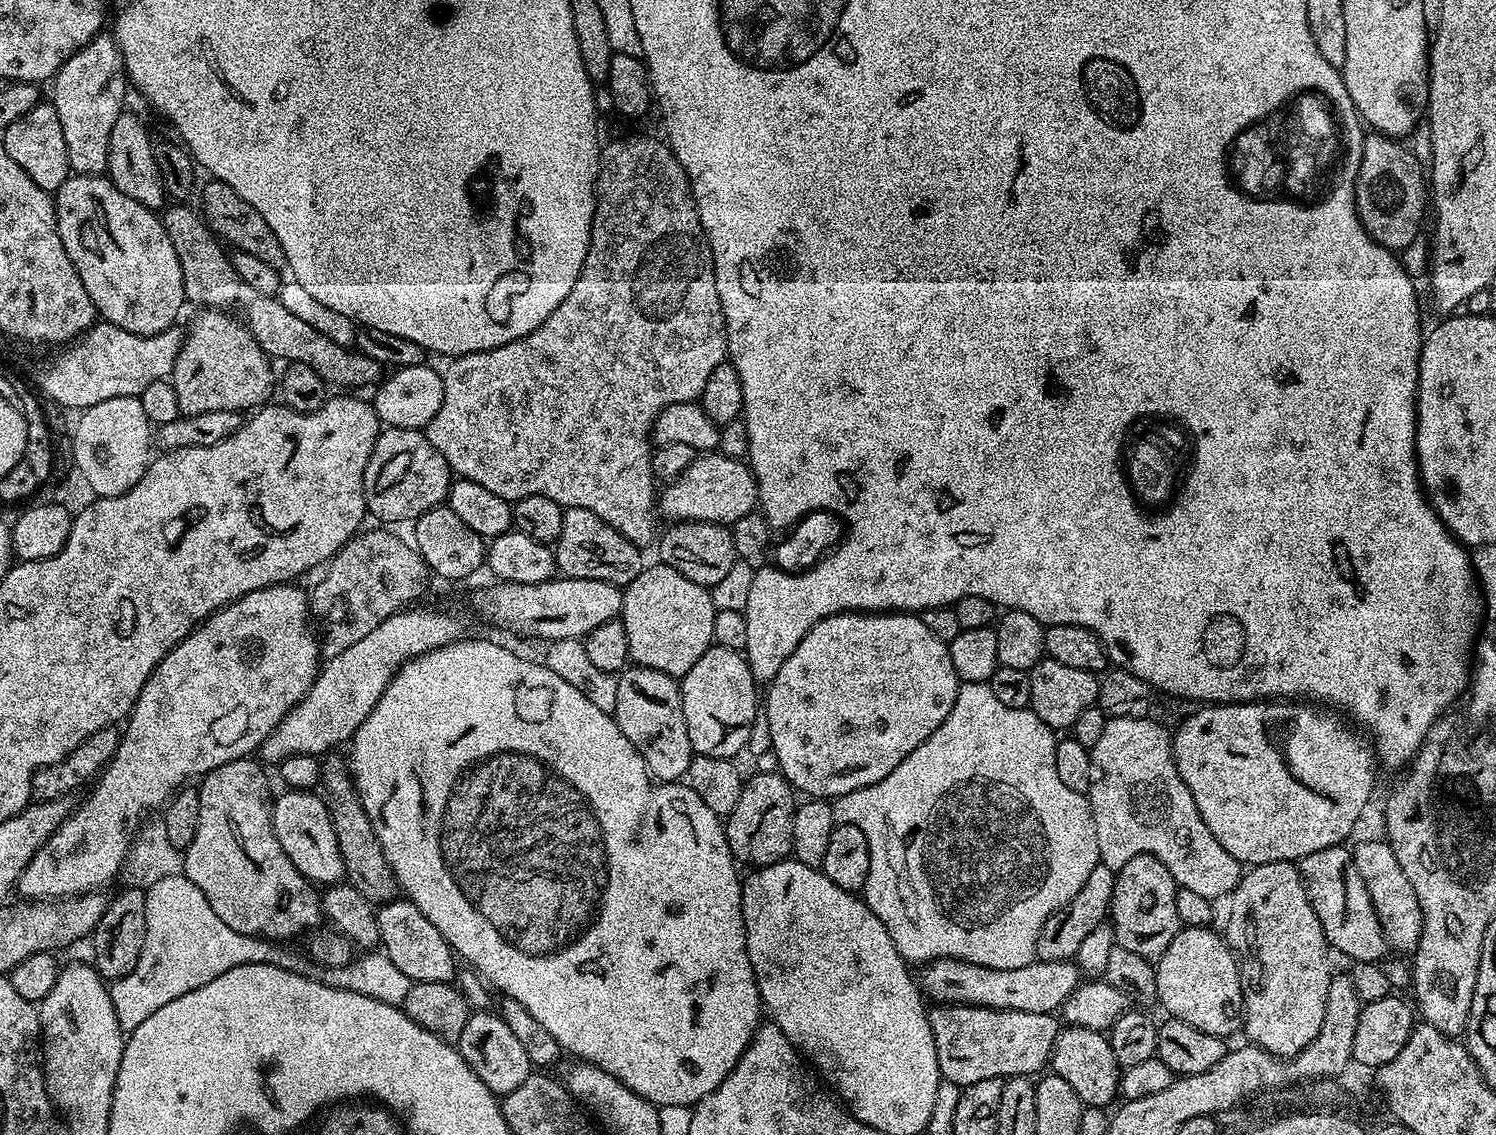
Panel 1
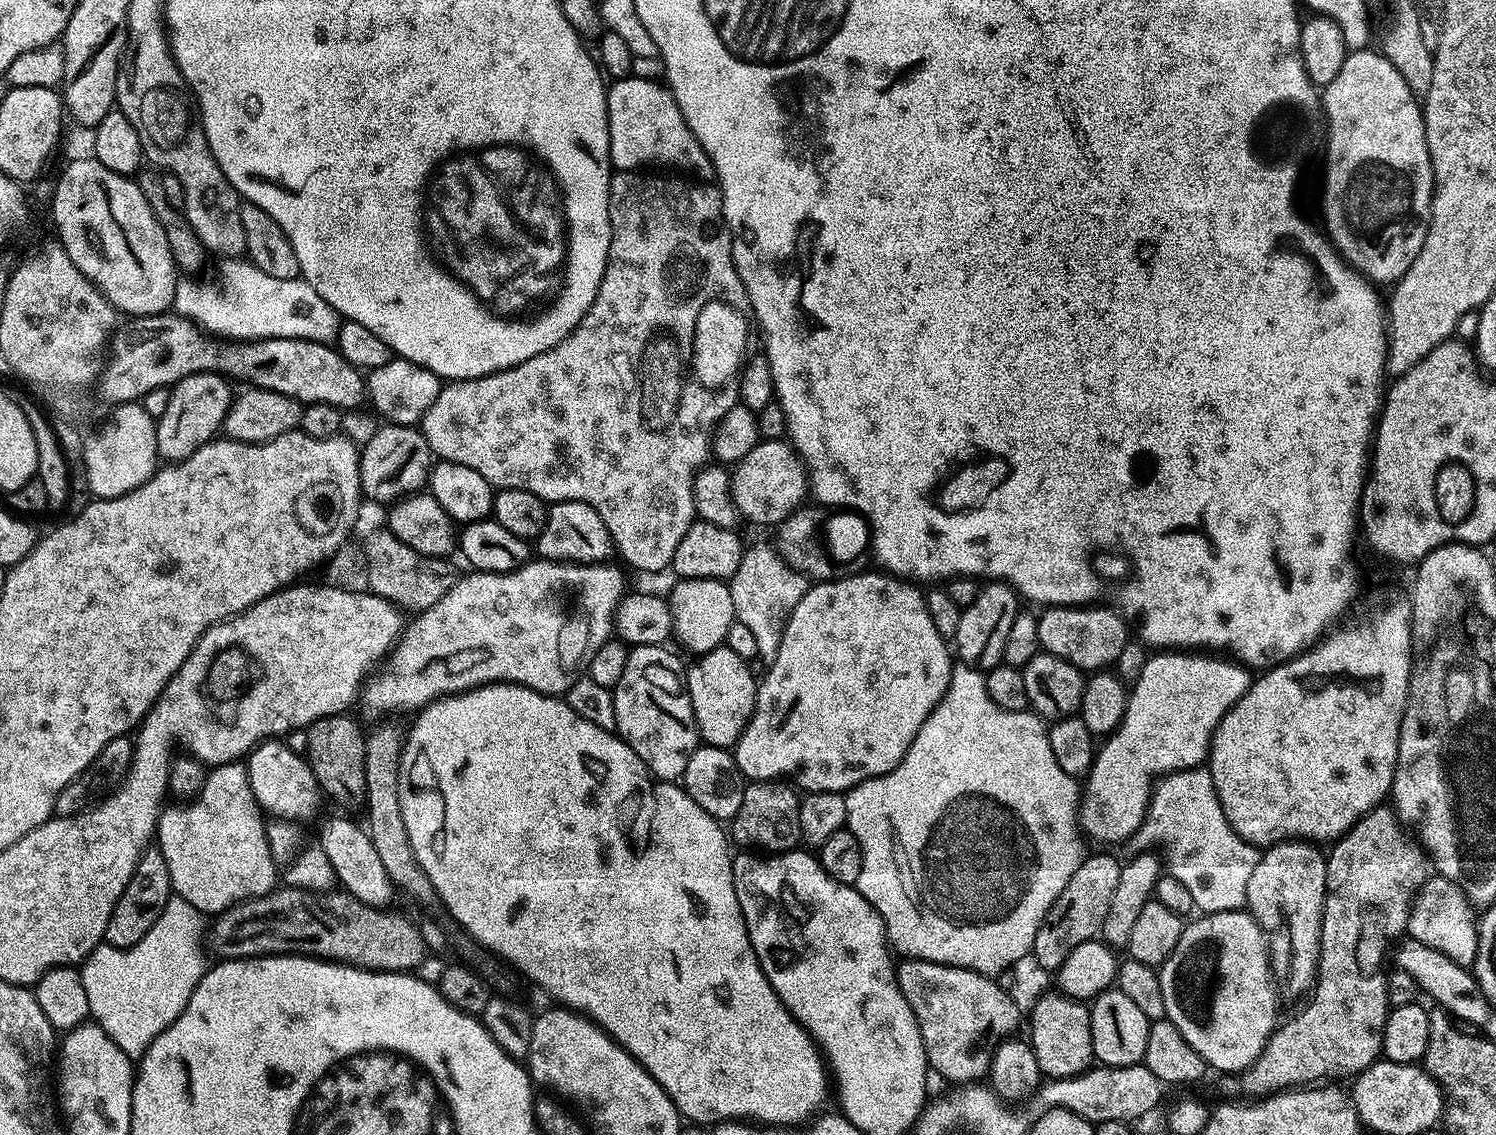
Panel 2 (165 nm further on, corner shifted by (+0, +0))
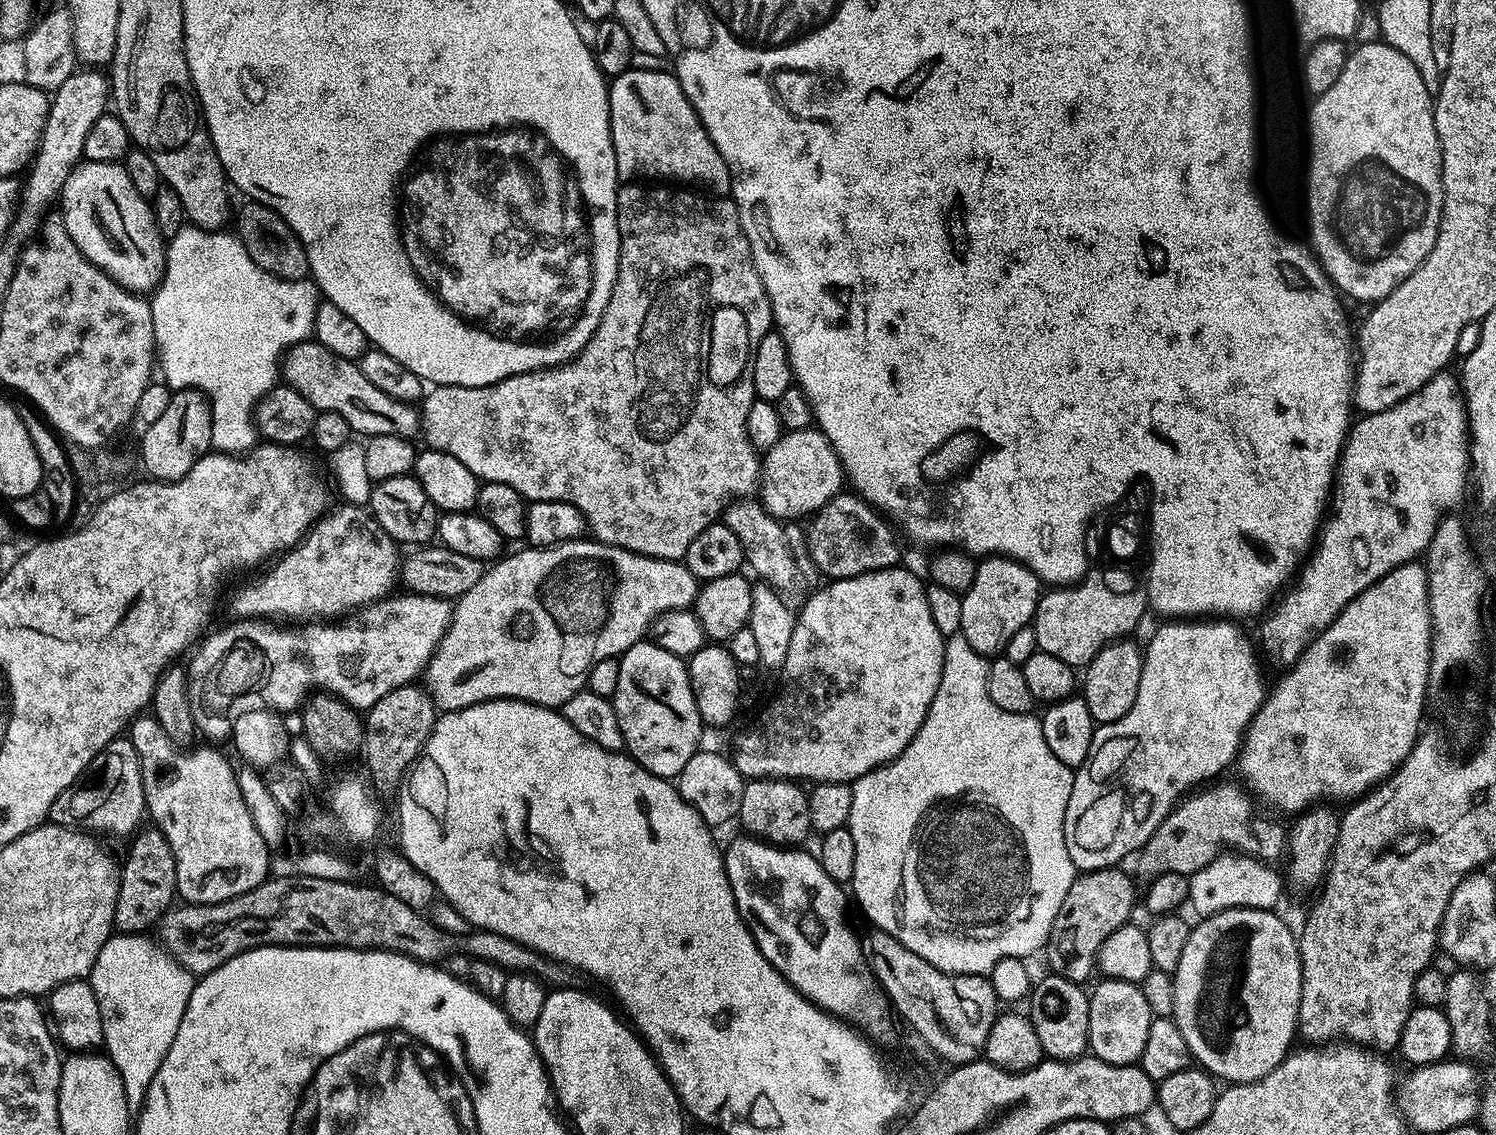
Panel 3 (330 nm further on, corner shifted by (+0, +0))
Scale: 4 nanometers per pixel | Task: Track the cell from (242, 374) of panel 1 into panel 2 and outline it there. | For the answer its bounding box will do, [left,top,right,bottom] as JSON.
[155,372,234,462]

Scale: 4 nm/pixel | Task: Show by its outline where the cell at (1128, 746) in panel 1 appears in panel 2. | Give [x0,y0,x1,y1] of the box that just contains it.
[1130,766,1262,914]

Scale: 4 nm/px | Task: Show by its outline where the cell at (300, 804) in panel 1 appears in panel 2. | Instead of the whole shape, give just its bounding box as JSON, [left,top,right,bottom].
[246,738,322,822]

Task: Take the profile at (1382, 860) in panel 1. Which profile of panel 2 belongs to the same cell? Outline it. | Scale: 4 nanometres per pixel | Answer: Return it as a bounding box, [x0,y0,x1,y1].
[1410,874,1478,969]

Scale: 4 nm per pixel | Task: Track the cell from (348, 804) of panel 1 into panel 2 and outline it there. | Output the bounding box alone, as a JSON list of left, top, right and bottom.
[306,714,366,810]

